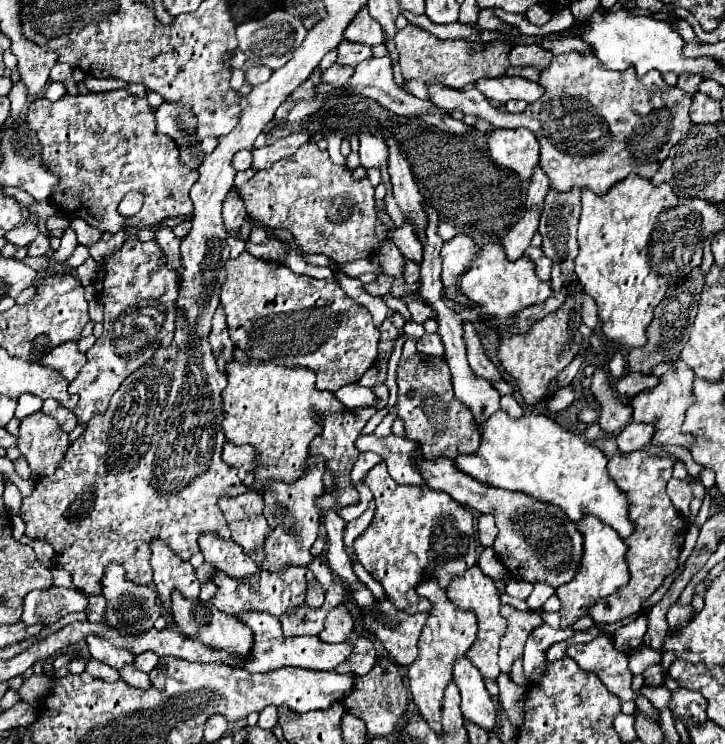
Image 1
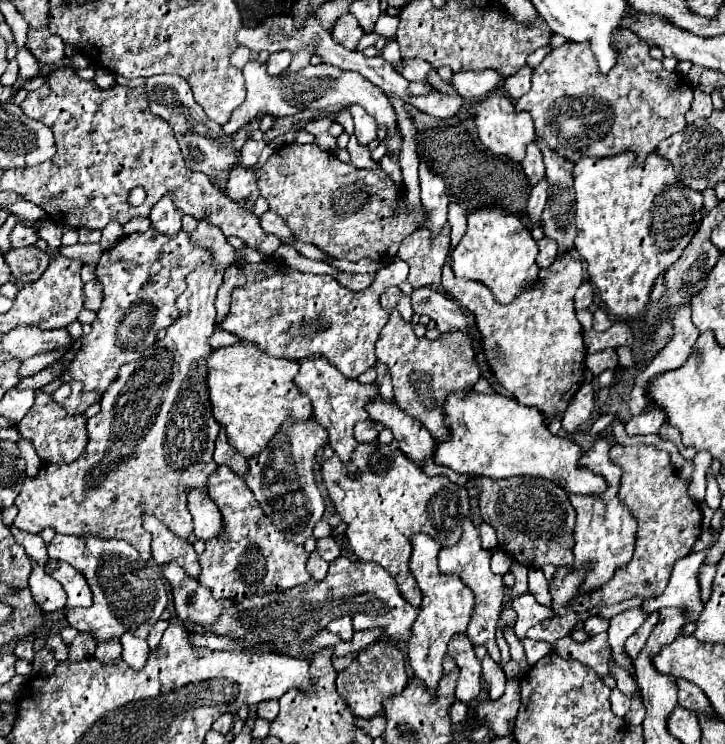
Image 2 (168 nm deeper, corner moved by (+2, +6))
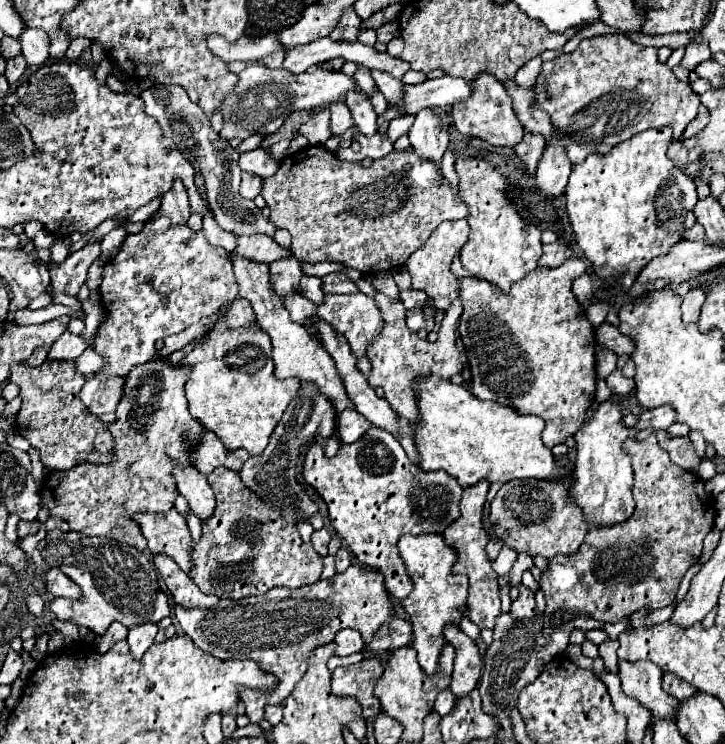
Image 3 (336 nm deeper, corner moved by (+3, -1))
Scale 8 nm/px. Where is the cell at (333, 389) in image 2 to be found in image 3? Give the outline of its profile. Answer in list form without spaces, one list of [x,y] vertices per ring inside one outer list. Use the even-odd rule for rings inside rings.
[[[231,257],[231,263],[233,263],[235,279],[239,285],[239,297],[251,301],[259,327],[271,337],[277,379],[297,377],[299,381],[315,383],[319,393],[331,401],[337,417],[339,417],[339,413],[343,413],[343,409],[355,409],[355,405],[351,405],[351,399],[347,397],[347,393],[343,389],[343,381],[341,381],[339,373],[333,369],[333,361],[331,361],[329,353],[325,353],[323,345],[313,335],[309,335],[307,329],[303,329],[303,325],[297,325],[295,321],[289,319],[289,311],[283,307],[281,297],[273,291],[271,283],[269,283],[269,267],[265,263],[253,263],[253,261],[247,261],[241,257]]]

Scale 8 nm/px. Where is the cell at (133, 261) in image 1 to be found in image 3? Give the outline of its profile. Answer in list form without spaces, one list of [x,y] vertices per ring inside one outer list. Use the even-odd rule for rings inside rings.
[[[155,215],[145,221],[141,233],[127,235],[121,251],[105,263],[99,293],[107,311],[107,319],[99,325],[93,349],[105,359],[105,365],[95,375],[123,377],[131,367],[147,363],[155,357],[155,341],[173,333],[181,333],[189,325],[213,315],[225,301],[233,301],[239,289],[233,277],[231,259],[223,247],[211,245],[203,233],[195,233],[187,225],[171,227],[167,217]]]

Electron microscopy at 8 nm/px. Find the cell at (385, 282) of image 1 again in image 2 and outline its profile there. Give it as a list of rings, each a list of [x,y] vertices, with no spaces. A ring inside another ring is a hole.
[[[340,272],[340,274],[336,274],[336,280],[344,288],[358,292],[358,290],[364,290],[364,288],[368,288],[372,284],[374,274],[348,274],[348,272]]]

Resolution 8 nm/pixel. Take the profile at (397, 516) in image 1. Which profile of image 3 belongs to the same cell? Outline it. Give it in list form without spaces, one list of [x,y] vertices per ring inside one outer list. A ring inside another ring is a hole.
[[[371,427],[361,441],[341,445],[331,459],[325,457],[321,445],[311,445],[303,463],[303,477],[327,503],[329,519],[345,547],[359,563],[383,571],[387,591],[399,601],[409,597],[413,589],[407,567],[399,557],[399,537],[407,533],[441,535],[447,525],[459,519],[463,487],[443,471],[427,473],[415,467],[401,443],[379,427]]]

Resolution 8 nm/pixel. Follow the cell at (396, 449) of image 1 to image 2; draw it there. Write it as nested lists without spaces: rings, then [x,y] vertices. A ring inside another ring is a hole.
[[[368,418],[368,420],[362,420],[354,426],[354,438],[358,442],[372,442],[374,438],[378,436],[378,430],[376,430],[376,424]]]

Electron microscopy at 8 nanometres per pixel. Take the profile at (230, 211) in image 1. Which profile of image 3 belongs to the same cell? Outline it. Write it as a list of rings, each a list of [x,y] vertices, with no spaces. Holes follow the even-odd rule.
[[[243,173],[243,181],[241,181],[239,193],[245,199],[255,199],[261,193],[261,177],[251,175],[251,173]]]

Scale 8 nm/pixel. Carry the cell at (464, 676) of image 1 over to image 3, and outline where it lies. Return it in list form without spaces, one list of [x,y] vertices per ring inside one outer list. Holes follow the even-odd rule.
[[[447,625],[443,633],[447,643],[455,647],[455,669],[453,669],[451,691],[457,699],[463,699],[477,687],[483,661],[481,661],[477,645],[461,629]]]

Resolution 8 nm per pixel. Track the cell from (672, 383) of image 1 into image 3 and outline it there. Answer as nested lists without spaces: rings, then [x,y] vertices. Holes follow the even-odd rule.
[[[691,289],[691,291],[683,297],[683,305],[681,305],[683,325],[691,325],[691,323],[697,321],[703,301],[705,301],[705,293],[703,293],[701,289]]]

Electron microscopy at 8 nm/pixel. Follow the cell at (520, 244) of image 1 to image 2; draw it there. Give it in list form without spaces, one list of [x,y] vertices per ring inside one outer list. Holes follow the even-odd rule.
[[[542,178],[532,188],[532,196],[530,196],[530,202],[528,202],[528,216],[530,216],[530,220],[538,220],[540,218],[546,200],[548,200],[548,180]]]

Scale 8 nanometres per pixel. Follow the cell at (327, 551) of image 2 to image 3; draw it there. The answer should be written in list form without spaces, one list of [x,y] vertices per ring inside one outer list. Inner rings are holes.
[[[341,547],[341,549],[335,553],[335,565],[337,565],[337,573],[343,573],[343,571],[351,565],[351,555],[349,555],[347,549]]]

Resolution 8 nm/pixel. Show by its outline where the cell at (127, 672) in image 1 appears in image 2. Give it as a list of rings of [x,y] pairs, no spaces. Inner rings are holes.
[[[122,634],[122,658],[124,662],[128,662],[128,666],[132,666],[134,670],[140,670],[146,664],[148,658],[148,642],[144,638],[132,636],[132,634]]]

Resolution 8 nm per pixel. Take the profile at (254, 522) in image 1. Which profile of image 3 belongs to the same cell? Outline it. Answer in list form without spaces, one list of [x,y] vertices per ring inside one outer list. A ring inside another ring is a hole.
[[[217,467],[213,473],[207,475],[207,481],[215,491],[217,507],[213,517],[209,517],[203,523],[203,537],[193,547],[193,569],[189,573],[189,577],[197,583],[197,587],[203,593],[215,595],[219,599],[227,597],[227,599],[239,601],[243,597],[263,595],[273,587],[303,587],[319,579],[323,569],[323,561],[319,553],[315,553],[311,545],[305,545],[301,541],[293,521],[283,519],[279,511],[265,507],[265,503],[253,491],[245,489],[239,479],[239,473],[229,471],[225,467]]]

